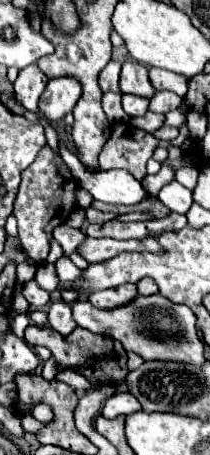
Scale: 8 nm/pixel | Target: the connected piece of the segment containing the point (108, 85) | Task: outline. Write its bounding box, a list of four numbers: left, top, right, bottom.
[99,61,121,93]

